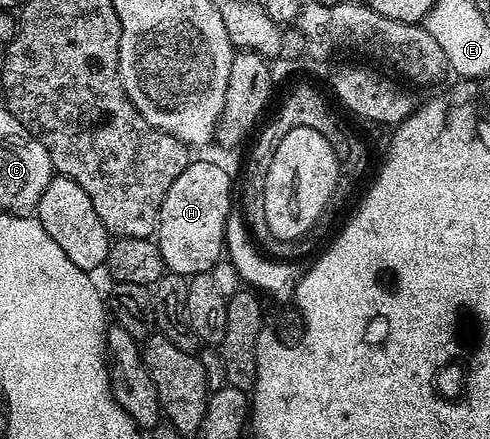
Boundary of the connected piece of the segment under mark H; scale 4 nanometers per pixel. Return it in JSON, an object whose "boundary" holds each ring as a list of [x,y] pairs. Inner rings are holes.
{"boundary":[[[190,160],[189,165],[171,183],[157,215],[155,244],[166,270],[173,273],[208,274],[222,260],[225,246],[225,224],[229,202],[229,173],[213,161]]]}

